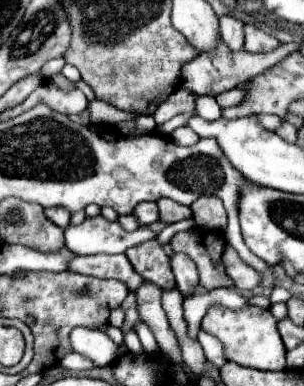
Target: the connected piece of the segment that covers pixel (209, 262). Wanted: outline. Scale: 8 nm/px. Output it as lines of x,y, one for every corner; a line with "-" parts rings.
193,227
191,231
177,233
169,245
175,253
185,253
195,261
203,289
211,291
235,285
223,263
223,251
227,245
223,231

